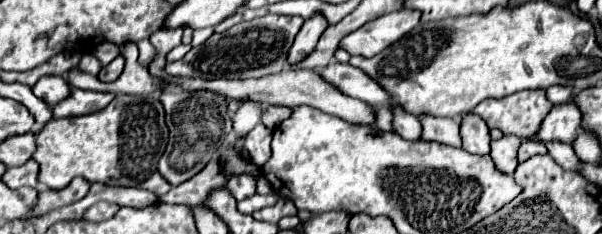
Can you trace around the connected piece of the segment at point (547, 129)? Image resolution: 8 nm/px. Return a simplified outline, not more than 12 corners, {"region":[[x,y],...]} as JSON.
{"region":[[575,103],[553,105],[531,139],[571,143],[581,125]]}

